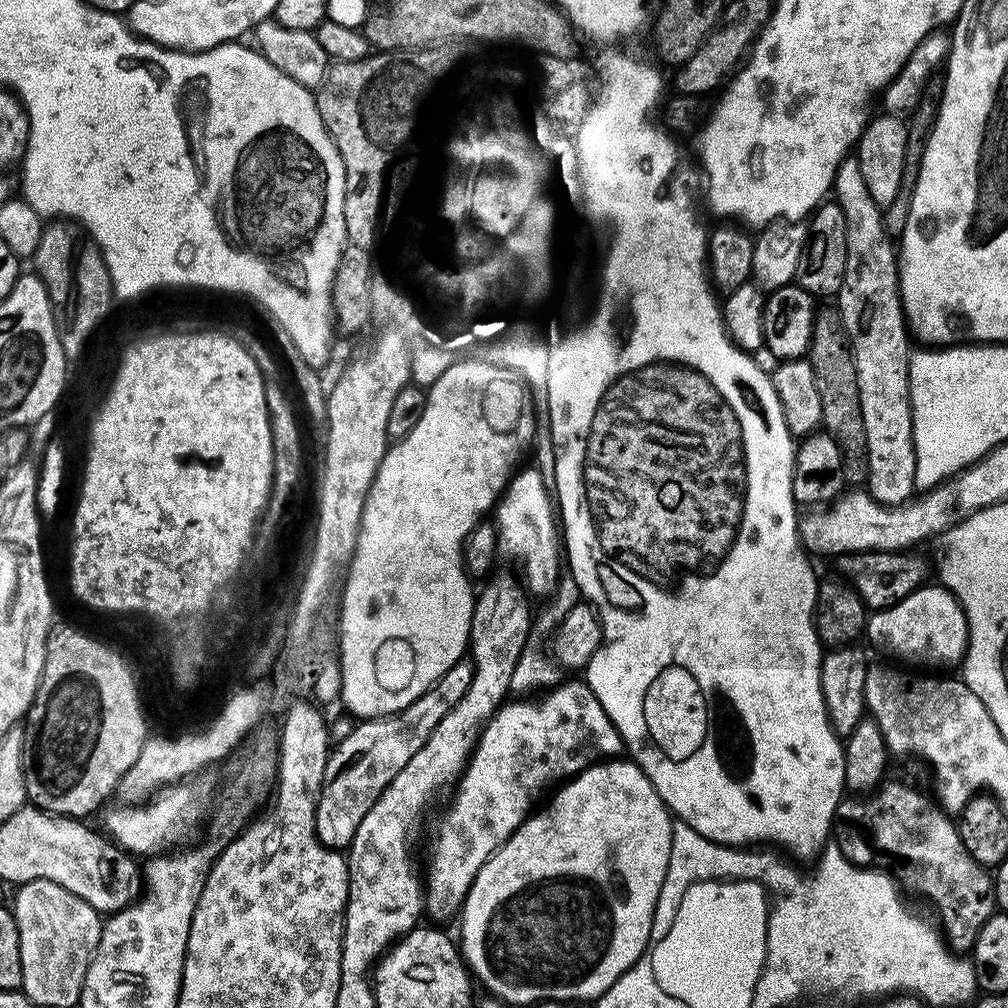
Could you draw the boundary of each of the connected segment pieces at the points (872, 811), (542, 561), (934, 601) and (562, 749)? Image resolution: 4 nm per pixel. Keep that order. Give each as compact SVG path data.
M890 780L881 783L871 795L852 794L841 799L836 807L836 819L832 822L835 847L840 848L846 859L857 868L883 870L901 889L909 888L914 895L925 896L940 915L938 924L948 947L957 954L971 953L982 926L986 926L989 918L998 911L992 872L970 858L970 850L962 846L962 838L956 829L957 821L949 813L933 801L931 804L918 789L900 780Z
M524 466L513 475L494 509L495 516L499 555L517 560L524 567L522 580L527 591L533 597L555 593L562 576L562 536L558 531L558 508L553 493L543 484L537 467Z
M925 586L917 588L902 602L889 608L873 611L866 620L866 636L869 636L878 647L892 656L901 656L904 660L913 660L916 664L956 664L964 659L968 651L968 620L960 608L955 596L943 586Z
M583 679L572 680L569 684L560 682L551 690L545 691L540 697L541 700L532 700L536 698L512 698L504 702L495 713L487 720L487 723L480 730L475 748L473 748L467 764L464 767L463 775L455 785L456 793L452 796L452 805L444 812L444 817L440 820L440 825L436 828L436 837L432 840L432 853L428 856L428 876L426 874L426 912L432 915L436 920L448 920L457 915L463 909L464 900L468 897L470 886L474 882L474 878L478 874L478 870L482 870L482 866L495 854L497 848L504 841L509 840L520 825L528 819L533 811L532 803L547 790L553 786L559 785L561 782L567 781L569 778L575 778L579 772L585 772L592 764L601 763L609 758L616 758L625 751L624 740L618 734L618 730L614 726L614 722L610 722L610 718L606 714L606 710L602 710L602 702L598 702L598 698L591 692L587 683Z

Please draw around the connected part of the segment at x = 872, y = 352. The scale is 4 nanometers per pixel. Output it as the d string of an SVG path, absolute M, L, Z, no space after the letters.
M854 158L843 160L836 171L834 203L846 214L846 278L835 297L844 329L852 341L852 357L858 374L858 402L862 406L862 426L866 426L868 474L866 491L880 504L895 506L913 499L916 486L916 447L912 433L912 387L910 386L910 329L904 319L904 303L900 297L900 265L898 248L884 229L881 205L870 198L870 190L862 179L862 166Z

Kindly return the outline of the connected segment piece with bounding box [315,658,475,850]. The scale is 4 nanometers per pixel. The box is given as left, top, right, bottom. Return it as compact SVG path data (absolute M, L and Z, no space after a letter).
M471 659L459 660L441 680L422 698L418 698L406 710L393 716L380 716L376 720L360 720L357 728L352 728L340 740L340 745L328 753L326 770L320 783L320 797L316 803L316 836L328 848L344 850L349 847L358 830L359 823L379 796L386 790L395 775L422 750L422 746L433 734L438 722L458 703L470 687L474 678Z

